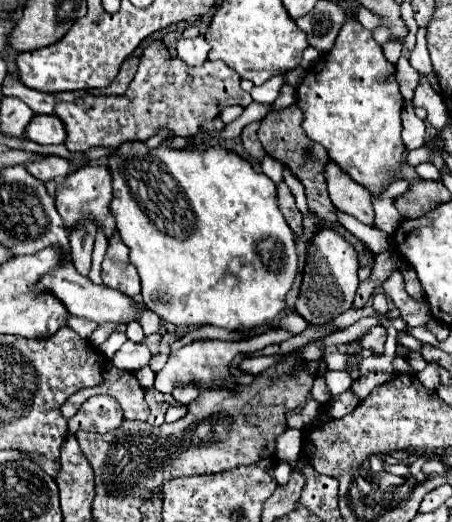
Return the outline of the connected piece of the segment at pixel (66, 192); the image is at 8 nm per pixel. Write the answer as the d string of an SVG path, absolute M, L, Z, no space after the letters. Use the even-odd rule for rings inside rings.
M85 164L81 168L77 168L67 178L61 180L57 194L55 194L55 206L57 206L57 212L61 214L61 218L65 220L67 230L69 230L69 224L77 222L81 216L93 216L93 220L97 224L99 222L103 224L103 230L107 236L111 236L115 230L115 216L109 208L111 200L113 200L113 176L111 176L107 164L99 164L99 166Z

